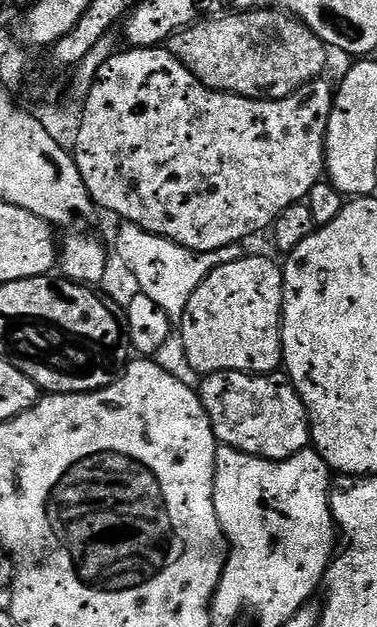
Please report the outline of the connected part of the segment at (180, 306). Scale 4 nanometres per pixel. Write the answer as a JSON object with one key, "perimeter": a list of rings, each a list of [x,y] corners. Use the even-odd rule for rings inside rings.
{"perimeter":[[[128,223],[120,226],[117,233],[117,253],[121,256],[123,264],[129,268],[131,276],[137,280],[136,288],[147,295],[154,303],[159,303],[163,311],[167,311],[167,319],[180,323],[183,311],[187,311],[187,303],[191,303],[191,295],[219,266],[235,263],[239,258],[246,256],[247,249],[244,244],[219,247],[210,253],[194,253],[185,249],[179,243],[168,241],[154,233],[143,231],[137,225]]]}

